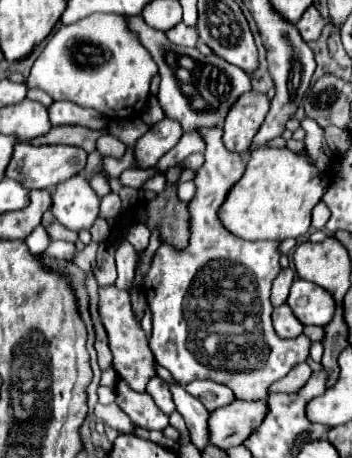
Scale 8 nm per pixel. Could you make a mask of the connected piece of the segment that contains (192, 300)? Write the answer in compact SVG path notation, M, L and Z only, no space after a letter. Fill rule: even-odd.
M219 126L197 128L197 132L205 142L205 164L197 170L197 194L189 204L189 246L185 250L175 250L169 244L161 244L143 280L145 296L153 312L153 334L149 346L155 354L157 364L167 368L173 378L183 386L197 378L209 378L231 388L237 400L265 400L267 388L275 380L281 380L295 364L307 360L311 340L305 334L293 340L283 340L271 326L273 306L269 294L273 278L277 276L277 272L281 272L281 242L241 240L233 236L219 220L221 204L245 172L245 158L225 148L223 130ZM221 288L257 288L257 292L247 298L251 302L241 308L241 312L245 310L243 316L253 316L253 332L249 332L249 328L243 332L239 324L233 324L229 320L211 320L209 312L201 308L197 292L211 290L213 294L217 294L215 290Z

